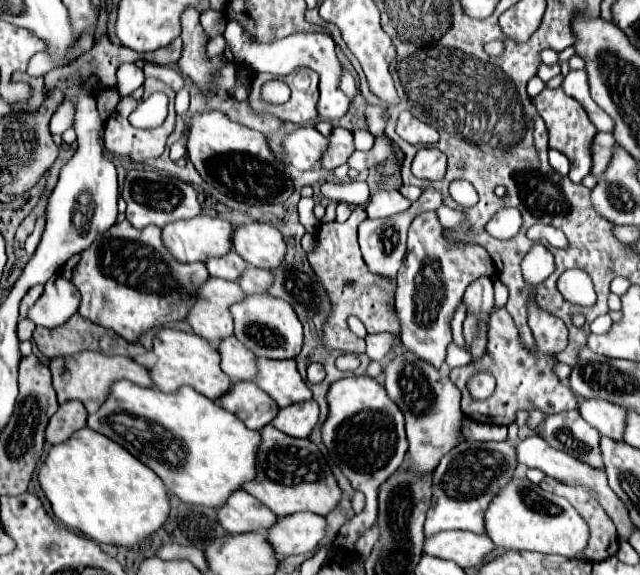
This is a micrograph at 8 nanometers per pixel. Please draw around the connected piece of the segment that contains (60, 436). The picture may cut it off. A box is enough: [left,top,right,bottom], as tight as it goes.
[46,401,86,445]

